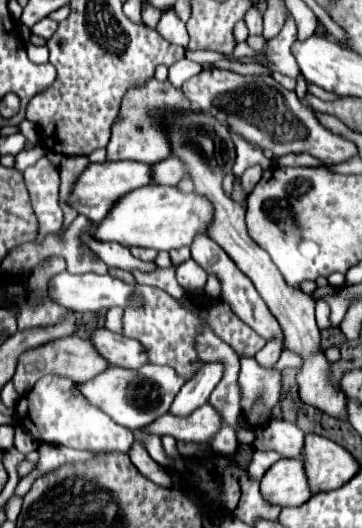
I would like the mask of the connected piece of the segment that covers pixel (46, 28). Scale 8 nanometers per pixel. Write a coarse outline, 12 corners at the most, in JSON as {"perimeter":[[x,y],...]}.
{"perimeter":[[45,17],[31,27],[31,33],[49,39],[57,23]]}

